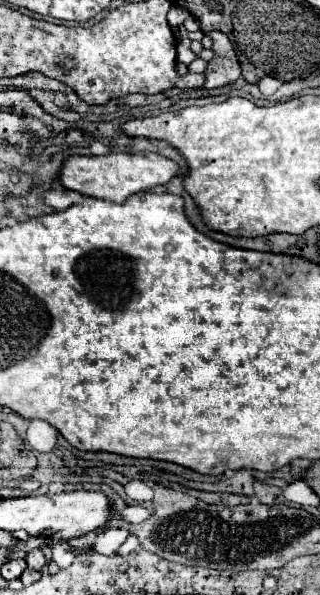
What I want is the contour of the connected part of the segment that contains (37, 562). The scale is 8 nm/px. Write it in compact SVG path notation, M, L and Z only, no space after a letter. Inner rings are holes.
M34 549L34 551L30 551L30 553L28 553L26 563L28 563L28 567L30 567L30 569L42 571L42 569L46 567L46 557L44 557L44 553L42 553L40 549Z

